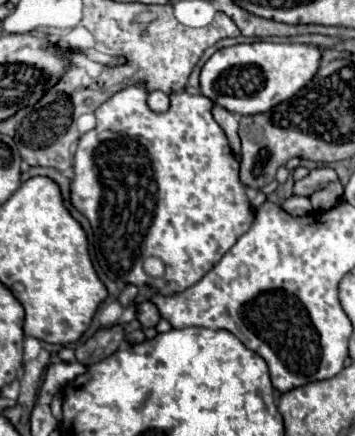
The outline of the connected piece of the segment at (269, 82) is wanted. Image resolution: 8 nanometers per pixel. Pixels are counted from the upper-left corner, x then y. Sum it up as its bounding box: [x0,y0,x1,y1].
[200,42,320,114]

